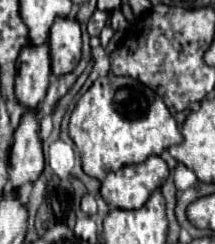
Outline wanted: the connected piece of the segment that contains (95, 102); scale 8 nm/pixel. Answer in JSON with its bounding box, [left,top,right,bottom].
[69,73,183,181]

